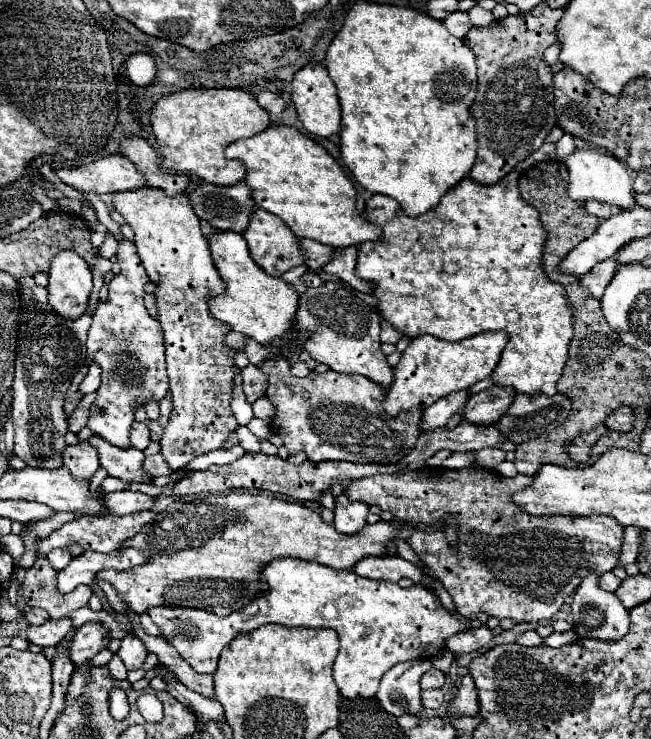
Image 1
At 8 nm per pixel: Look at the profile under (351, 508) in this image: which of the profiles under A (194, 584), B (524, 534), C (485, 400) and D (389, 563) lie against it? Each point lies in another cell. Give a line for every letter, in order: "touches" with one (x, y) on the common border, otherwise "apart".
A: touches (348, 534)
B: touches (358, 500)
C: apart
D: apart

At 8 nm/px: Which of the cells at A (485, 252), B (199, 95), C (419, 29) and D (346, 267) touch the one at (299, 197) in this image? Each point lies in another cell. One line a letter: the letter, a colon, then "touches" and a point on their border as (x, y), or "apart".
A: touches (372, 224)
B: touches (237, 140)
C: touches (346, 171)
D: touches (345, 246)

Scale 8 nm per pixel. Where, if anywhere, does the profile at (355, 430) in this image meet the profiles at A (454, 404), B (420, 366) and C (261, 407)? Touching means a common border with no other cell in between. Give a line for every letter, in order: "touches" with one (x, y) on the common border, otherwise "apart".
A: touches (420, 421)
B: touches (398, 415)
C: touches (272, 406)

